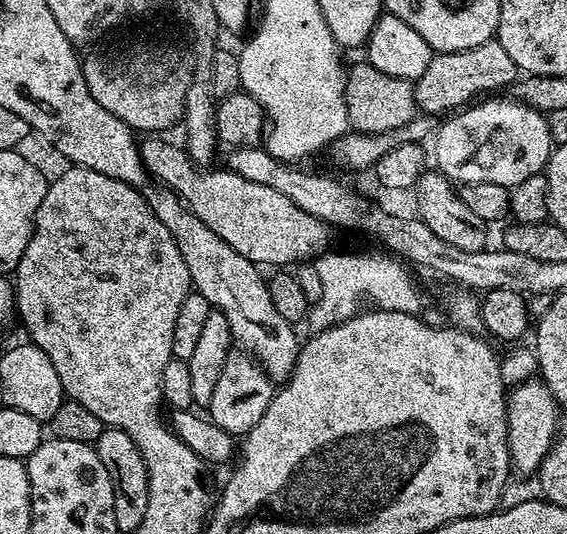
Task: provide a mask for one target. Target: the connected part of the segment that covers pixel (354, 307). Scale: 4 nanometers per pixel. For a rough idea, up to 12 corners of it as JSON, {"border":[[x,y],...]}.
{"border":[[333,248],[317,255],[323,296],[310,331],[379,310],[422,313],[400,257]]}

